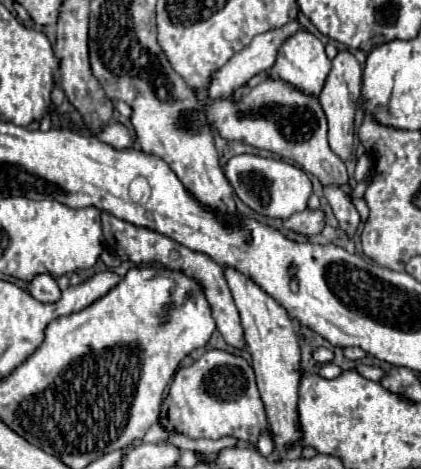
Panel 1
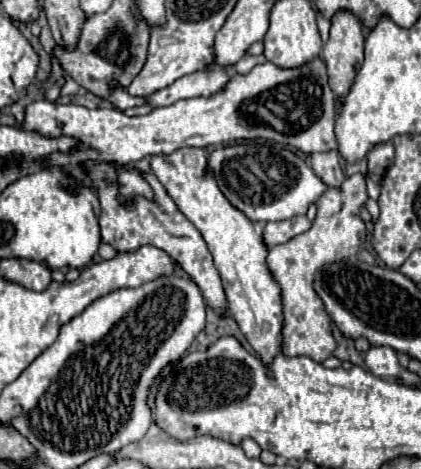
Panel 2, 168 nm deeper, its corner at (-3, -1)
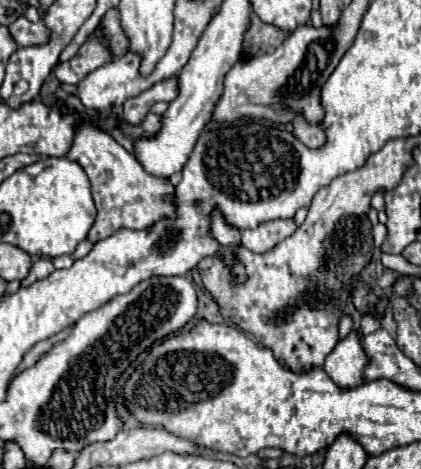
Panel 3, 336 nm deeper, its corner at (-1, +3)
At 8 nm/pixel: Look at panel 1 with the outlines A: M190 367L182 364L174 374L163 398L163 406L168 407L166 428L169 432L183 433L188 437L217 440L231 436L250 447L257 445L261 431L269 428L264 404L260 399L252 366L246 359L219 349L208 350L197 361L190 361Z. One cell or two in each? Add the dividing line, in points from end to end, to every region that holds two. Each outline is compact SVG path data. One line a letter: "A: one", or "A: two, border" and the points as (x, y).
A: one

